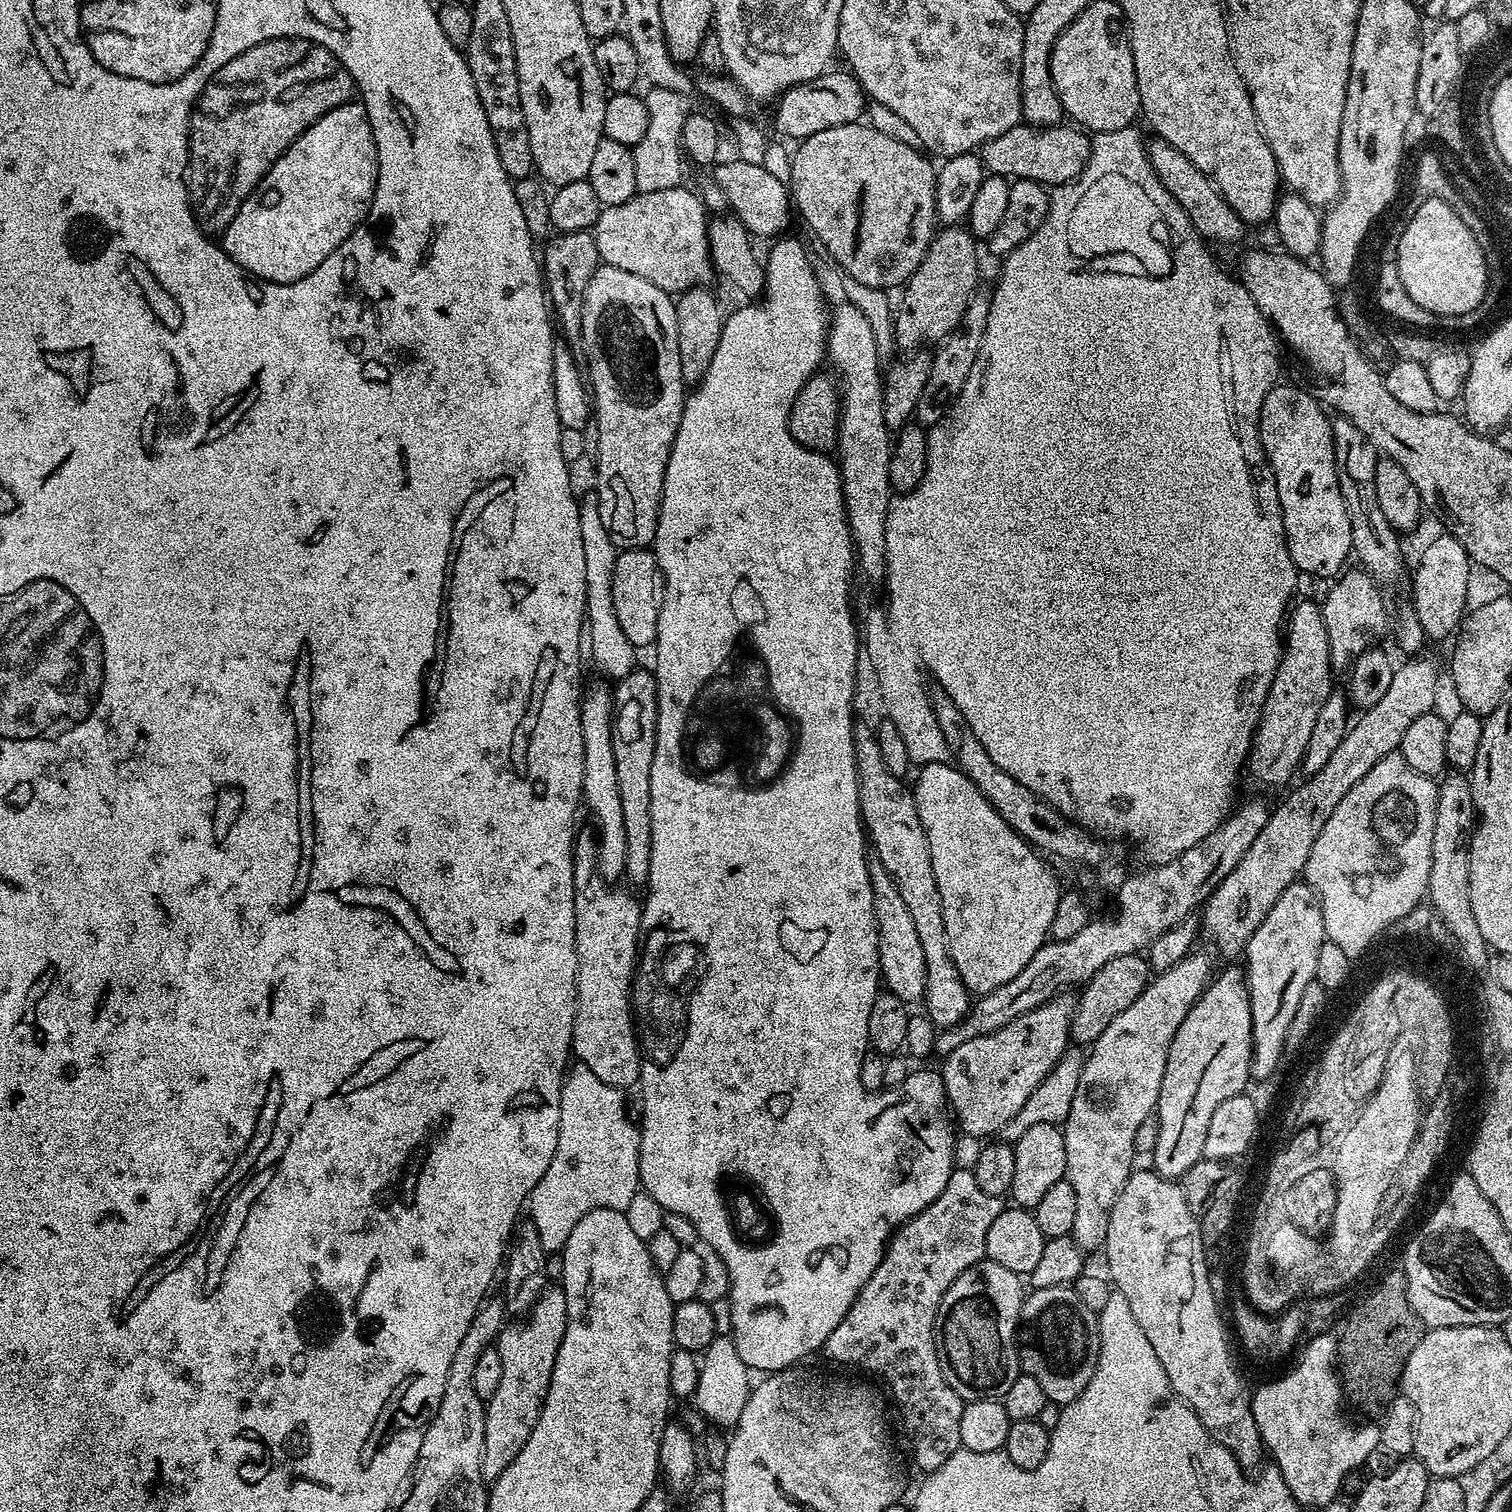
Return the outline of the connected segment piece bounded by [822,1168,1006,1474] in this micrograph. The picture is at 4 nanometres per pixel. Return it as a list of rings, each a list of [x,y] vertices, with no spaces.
[[[960,1168],[953,1170],[950,1174],[950,1182],[946,1182],[946,1190],[942,1190],[942,1194],[938,1194],[938,1198],[934,1198],[934,1202],[930,1202],[930,1206],[926,1206],[926,1210],[922,1210],[916,1216],[911,1216],[901,1228],[892,1233],[892,1239],[888,1241],[888,1246],[884,1250],[884,1257],[878,1266],[878,1270],[874,1270],[874,1274],[866,1282],[866,1286],[862,1286],[858,1298],[854,1298],[846,1318],[842,1318],[842,1322],[838,1322],[838,1326],[834,1326],[834,1334],[830,1334],[830,1338],[826,1338],[822,1349],[823,1355],[828,1355],[834,1363],[853,1364],[856,1368],[865,1368],[866,1371],[881,1376],[888,1383],[888,1388],[892,1391],[892,1396],[896,1399],[901,1414],[904,1415],[904,1428],[908,1431],[909,1442],[912,1443],[912,1456],[916,1459],[917,1466],[921,1468],[921,1473],[924,1474],[938,1470],[938,1466],[942,1466],[946,1462],[946,1458],[950,1458],[950,1454],[954,1454],[962,1446],[960,1443],[962,1438],[962,1410],[966,1403],[953,1390],[950,1382],[946,1382],[946,1378],[942,1374],[940,1359],[936,1357],[936,1315],[938,1314],[938,1306],[942,1302],[946,1290],[950,1290],[950,1286],[954,1286],[956,1279],[966,1270],[970,1270],[970,1266],[974,1266],[978,1261],[985,1259],[986,1230],[990,1230],[990,1222],[994,1222],[994,1218],[998,1218],[998,1214],[1002,1214],[1005,1207],[1005,1201],[1001,1197],[986,1194],[979,1188],[978,1178],[974,1178],[972,1170]]]

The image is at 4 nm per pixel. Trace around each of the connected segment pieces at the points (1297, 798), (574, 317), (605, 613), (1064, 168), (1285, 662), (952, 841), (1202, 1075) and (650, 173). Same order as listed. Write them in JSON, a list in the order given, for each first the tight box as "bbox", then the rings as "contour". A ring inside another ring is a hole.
[{"bbox":[1203,654,1440,957],"contour":[[[1424,654],[1409,660],[1412,660],[1409,664],[1396,668],[1385,696],[1374,702],[1374,706],[1363,709],[1357,720],[1355,717],[1326,766],[1322,766],[1318,774],[1301,779],[1301,784],[1289,794],[1288,800],[1269,811],[1266,826],[1262,826],[1262,834],[1254,838],[1242,862],[1238,862],[1238,866],[1234,866],[1234,870],[1222,878],[1222,882],[1204,901],[1203,935],[1216,939],[1222,955],[1239,957],[1243,953],[1254,930],[1258,930],[1262,918],[1266,918],[1270,906],[1278,902],[1282,890],[1297,883],[1299,876],[1296,875],[1299,872],[1301,875],[1307,869],[1310,850],[1314,850],[1314,842],[1318,834],[1322,834],[1326,818],[1334,814],[1334,806],[1338,806],[1338,802],[1350,794],[1355,784],[1367,772],[1374,770],[1382,758],[1386,758],[1386,754],[1399,749],[1407,728],[1416,719],[1437,707],[1436,683],[1440,680],[1440,672],[1435,662],[1427,660]]]},{"bbox":[542,231,602,341],"contour":[[[591,231],[561,232],[553,235],[543,247],[545,248],[542,248],[542,275],[551,311],[558,321],[559,331],[561,328],[569,336],[569,341],[579,341],[586,285],[590,283],[590,278],[594,278],[594,270],[602,263],[595,235]]]},{"bbox":[578,490,638,682],"contour":[[[588,490],[579,501],[578,527],[582,530],[582,550],[586,557],[586,644],[592,647],[592,660],[612,679],[618,682],[626,678],[630,664],[638,664],[638,649],[626,638],[618,617],[614,614],[614,598],[612,597],[612,579],[614,578],[614,562],[618,549],[610,542],[610,534],[606,534],[606,526],[602,522],[602,510],[595,491]]]},{"bbox":[978,122,1090,186],"contour":[[[1021,122],[1006,130],[1006,134],[998,134],[998,138],[986,141],[978,155],[985,173],[1055,186],[1074,180],[1085,168],[1090,152],[1089,135],[1077,127],[1068,124],[1033,126]]]},{"bbox":[1246,600,1334,784],"contour":[[[1312,600],[1293,603],[1286,616],[1286,639],[1282,644],[1280,665],[1262,702],[1260,725],[1252,735],[1252,750],[1246,761],[1247,775],[1252,775],[1260,784],[1284,784],[1292,775],[1297,775],[1310,742],[1310,730],[1314,730],[1314,721],[1326,698],[1334,691],[1332,675],[1330,638],[1326,638],[1323,607]]]},{"bbox":[918,762,1062,997],"contour":[[[948,762],[925,764],[919,769],[919,772],[920,792],[918,791],[918,807],[920,810],[920,821],[930,846],[934,878],[936,879],[938,894],[942,902],[942,918],[946,926],[948,953],[954,962],[954,966],[958,966],[958,974],[962,976],[962,982],[968,987],[969,993],[982,997],[998,986],[1006,986],[1006,982],[1010,982],[1010,978],[1016,977],[1017,974],[1022,974],[1022,969],[1026,966],[1026,962],[1030,962],[1030,958],[1034,958],[1034,954],[1038,954],[1040,947],[1049,939],[1050,922],[1054,922],[1054,910],[1058,910],[1062,885],[1056,881],[1055,874],[1048,869],[1047,862],[1049,863],[1049,861],[1007,824],[1005,818],[998,814],[998,810],[983,796],[982,791],[978,790],[978,786],[967,777],[966,773]]]},{"bbox":[1150,966,1252,1178],"contour":[[[1240,966],[1228,968],[1219,976],[1220,973],[1196,999],[1196,1005],[1188,1011],[1182,1026],[1178,1026],[1168,1048],[1166,1074],[1162,1074],[1160,1097],[1154,1113],[1158,1122],[1158,1142],[1150,1154],[1151,1167],[1159,1176],[1182,1178],[1186,1170],[1203,1157],[1206,1126],[1210,1126],[1214,1110],[1218,1110],[1226,1098],[1237,1096],[1238,1089],[1248,1082],[1252,1074],[1252,1015],[1245,969]]]},{"bbox":[631,87,690,193],"contour":[[[649,87],[647,91],[648,93],[643,93],[642,96],[649,112],[646,134],[631,147],[634,154],[634,182],[637,193],[681,187],[683,180],[680,179],[684,176],[684,164],[686,165],[680,139],[684,120],[690,114],[690,96],[655,87]]]}]

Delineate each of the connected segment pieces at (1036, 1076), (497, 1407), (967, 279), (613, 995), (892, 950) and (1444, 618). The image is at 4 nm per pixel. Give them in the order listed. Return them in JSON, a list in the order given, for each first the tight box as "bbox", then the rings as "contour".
[{"bbox":[943,995,1076,1138],"contour":[[[1075,995],[1055,996],[1048,1003],[1021,1016],[1015,1016],[1006,1026],[1002,1026],[1002,1030],[994,1030],[985,1036],[970,1038],[970,1042],[962,1042],[958,1050],[943,1057],[944,1093],[948,1099],[951,1115],[961,1133],[979,1138],[995,1137],[1006,1126],[1006,1122],[1010,1122],[1010,1118],[1014,1118],[1014,1114],[1018,1114],[1022,1106],[1026,1106],[1026,1098],[1030,1098],[1036,1087],[1056,1069],[1056,1064],[1070,1047],[1074,1009],[1076,1009]]]},{"bbox":[482,1286,567,1481],"contour":[[[548,1286],[540,1293],[526,1322],[509,1323],[500,1333],[494,1346],[498,1350],[498,1358],[502,1358],[502,1383],[494,1398],[487,1400],[484,1410],[482,1474],[485,1481],[497,1480],[502,1470],[518,1458],[522,1446],[526,1446],[544,1409],[544,1399],[554,1374],[554,1362],[558,1358],[558,1346],[562,1346],[562,1338],[566,1334],[567,1317],[563,1287]]]},{"bbox":[894,224,980,350],"contour":[[[960,224],[941,227],[933,235],[918,270],[914,270],[914,274],[899,293],[901,294],[900,309],[898,306],[894,312],[895,343],[899,347],[901,344],[904,350],[920,350],[925,346],[939,345],[940,341],[945,340],[952,333],[954,326],[958,326],[966,306],[978,292],[976,279],[980,276],[980,260],[976,257],[976,244],[978,244],[977,237],[973,236],[967,226]]]},{"bbox":[572,883,642,1090],"contour":[[[607,883],[579,889],[574,902],[576,927],[576,1017],[572,1027],[572,1052],[610,1087],[628,1090],[640,1078],[640,1048],[636,1045],[634,1009],[630,1003],[638,959],[642,904],[628,892]]]},{"bbox":[867,854,925,1004],"contour":[[[874,854],[869,855],[867,860],[867,873],[870,874],[871,893],[874,894],[881,979],[891,995],[907,1004],[919,1003],[925,990],[925,958],[918,932],[914,929],[914,920],[886,868]]]},{"bbox":[1410,534,1474,641],"contour":[[[1441,534],[1425,546],[1424,553],[1416,568],[1414,564],[1414,571],[1410,576],[1410,603],[1418,614],[1418,622],[1422,622],[1422,630],[1429,641],[1444,640],[1459,629],[1469,607],[1468,583],[1472,580],[1472,572],[1474,573],[1472,561],[1453,536]]]}]

